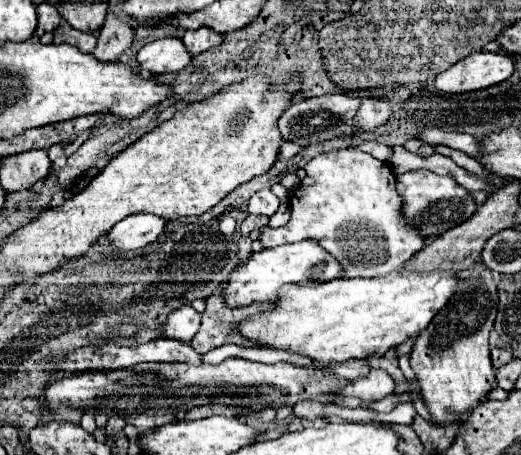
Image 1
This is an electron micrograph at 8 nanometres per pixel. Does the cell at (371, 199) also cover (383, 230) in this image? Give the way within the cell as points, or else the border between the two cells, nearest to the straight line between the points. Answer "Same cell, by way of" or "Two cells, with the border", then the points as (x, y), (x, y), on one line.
Same cell, by way of (369, 211)

